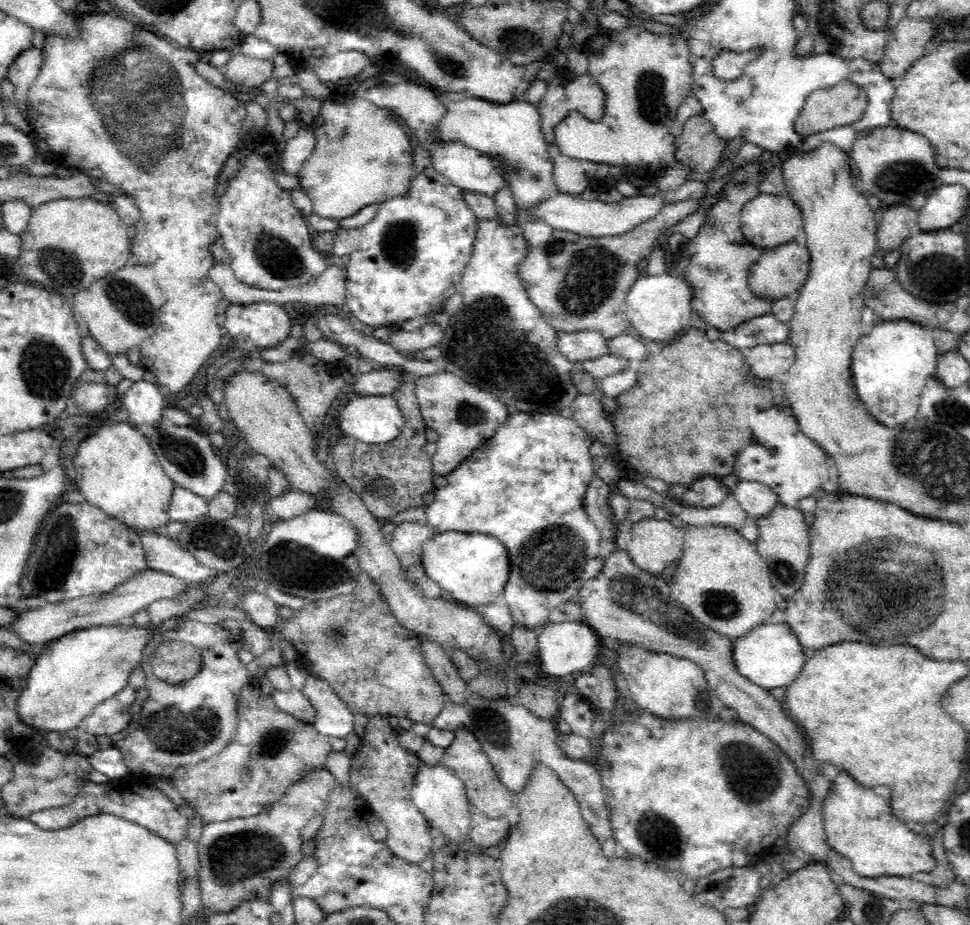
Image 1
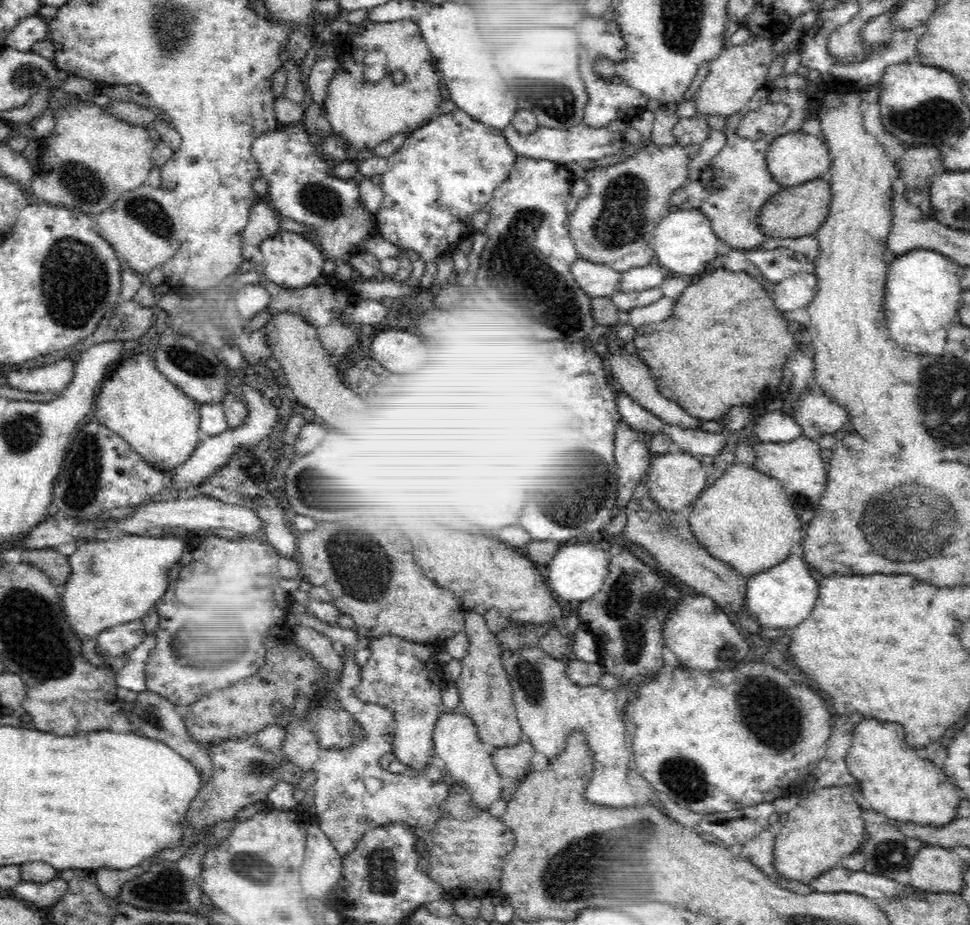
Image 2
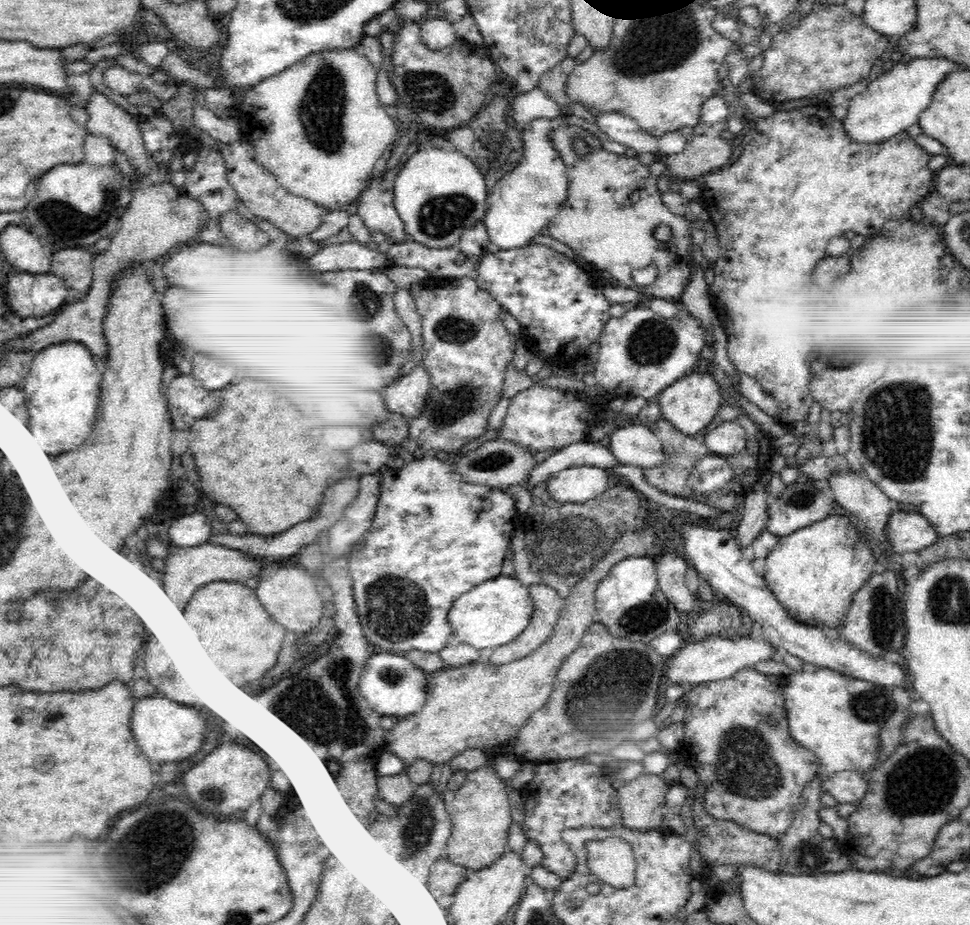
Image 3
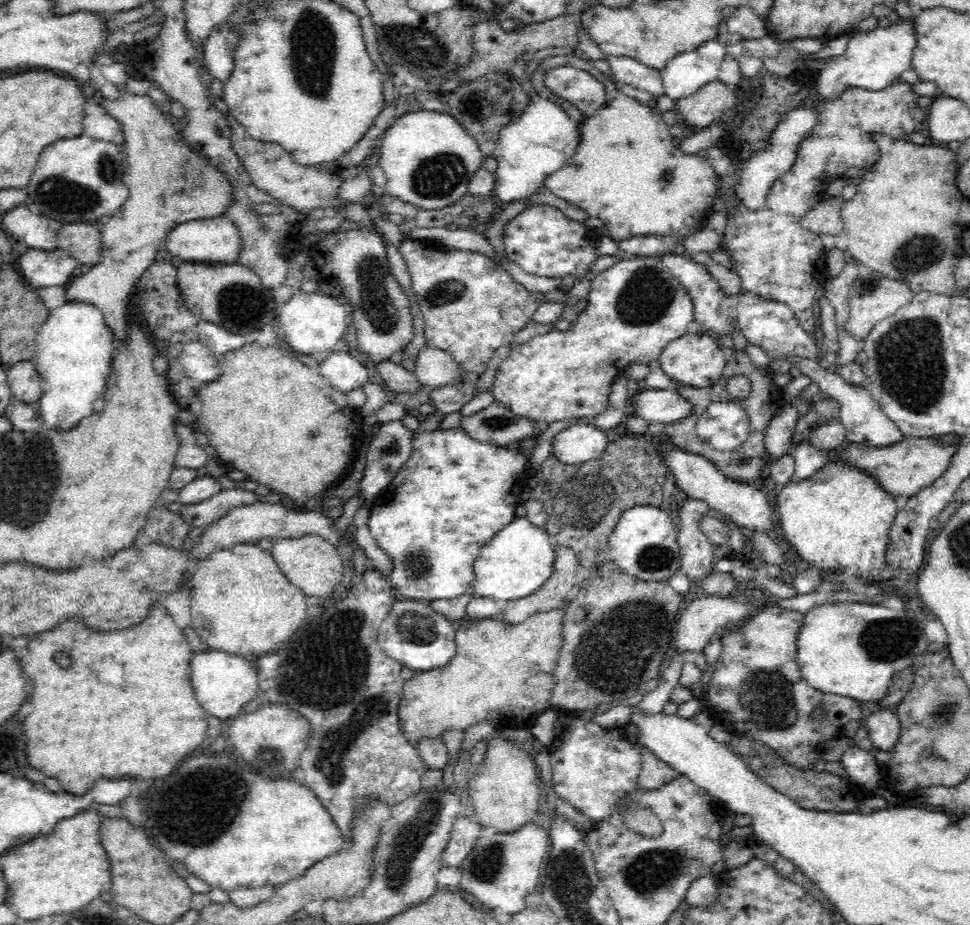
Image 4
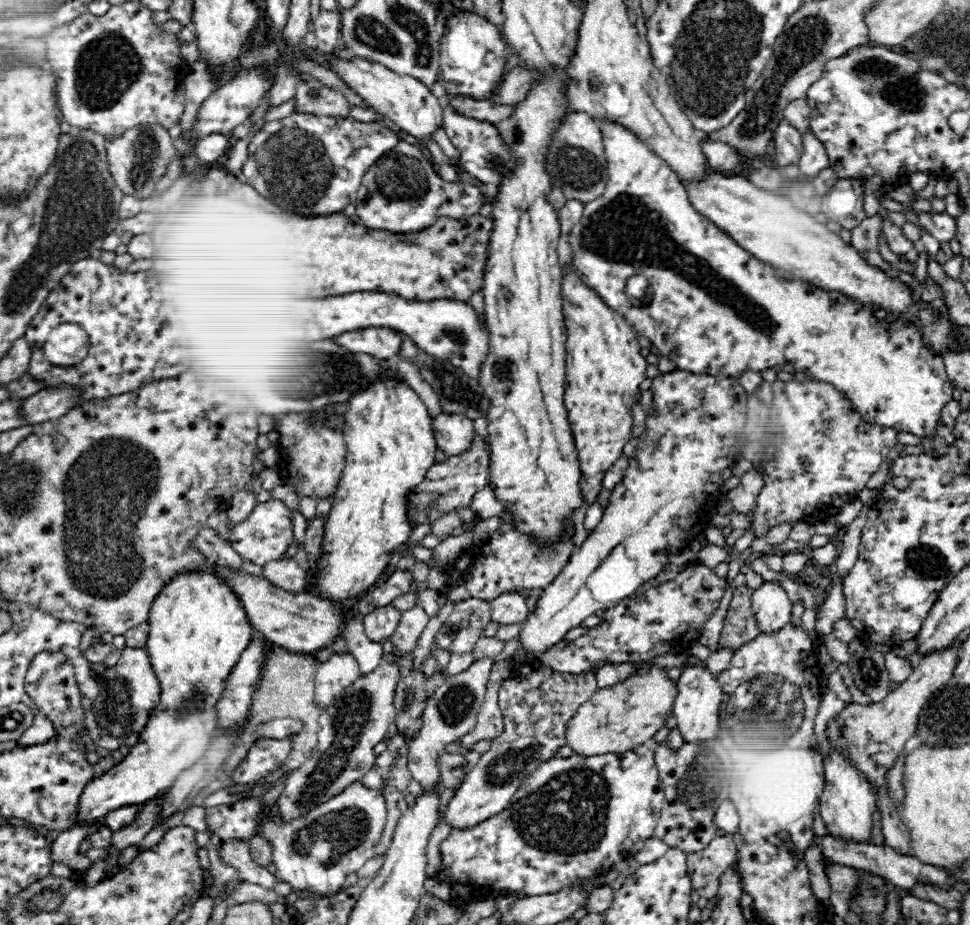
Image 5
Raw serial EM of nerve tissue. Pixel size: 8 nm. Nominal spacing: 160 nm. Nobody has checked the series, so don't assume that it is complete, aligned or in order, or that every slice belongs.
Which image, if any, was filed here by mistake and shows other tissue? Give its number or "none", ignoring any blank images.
5

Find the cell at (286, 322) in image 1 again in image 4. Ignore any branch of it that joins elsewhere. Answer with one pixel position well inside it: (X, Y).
(695, 360)

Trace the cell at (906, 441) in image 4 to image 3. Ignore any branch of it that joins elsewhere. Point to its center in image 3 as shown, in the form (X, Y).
(909, 532)

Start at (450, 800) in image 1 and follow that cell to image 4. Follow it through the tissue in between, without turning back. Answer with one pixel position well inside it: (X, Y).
(504, 868)

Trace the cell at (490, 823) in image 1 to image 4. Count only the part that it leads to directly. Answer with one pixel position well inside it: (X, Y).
(465, 831)

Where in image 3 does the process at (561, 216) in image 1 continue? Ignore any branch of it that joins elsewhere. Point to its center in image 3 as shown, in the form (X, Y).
(451, 263)

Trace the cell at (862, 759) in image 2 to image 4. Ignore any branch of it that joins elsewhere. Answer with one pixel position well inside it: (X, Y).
(57, 873)

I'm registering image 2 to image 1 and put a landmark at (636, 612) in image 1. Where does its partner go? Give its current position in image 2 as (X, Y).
(656, 542)

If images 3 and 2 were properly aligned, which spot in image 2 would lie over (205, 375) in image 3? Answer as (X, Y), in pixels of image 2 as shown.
(780, 271)

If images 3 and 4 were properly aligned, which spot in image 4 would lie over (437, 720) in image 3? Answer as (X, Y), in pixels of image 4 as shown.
(459, 674)

